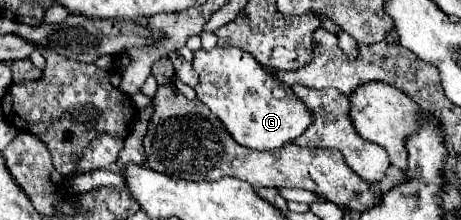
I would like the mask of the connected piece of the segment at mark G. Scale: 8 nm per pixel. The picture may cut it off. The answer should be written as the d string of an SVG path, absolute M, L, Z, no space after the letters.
M212 48L210 52L198 50L194 52L194 70L200 76L200 84L194 88L196 98L204 102L214 116L222 120L230 136L252 150L280 150L284 144L294 142L310 124L312 124L312 112L296 98L292 88L284 82L280 82L276 76L272 76L268 70L256 64L256 60L250 54L244 54L236 48Z

